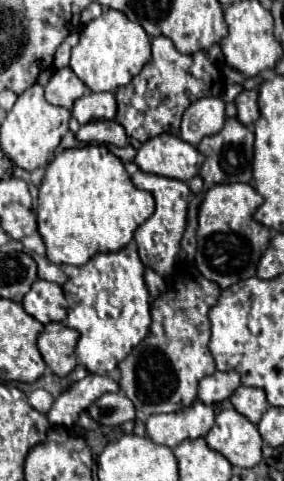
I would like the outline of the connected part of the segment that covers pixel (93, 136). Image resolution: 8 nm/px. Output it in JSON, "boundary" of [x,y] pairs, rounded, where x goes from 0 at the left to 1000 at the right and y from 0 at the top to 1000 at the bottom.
{"boundary":[[[320,252],[285,260],[285,268],[264,277],[264,289],[285,297],[377,297],[405,306],[440,306],[454,297],[440,268],[405,252]]]}

